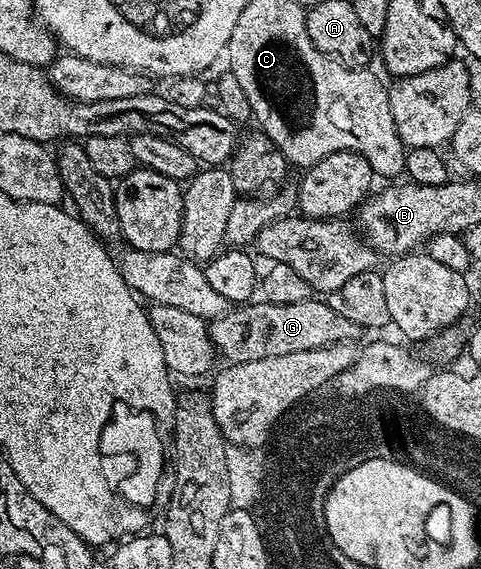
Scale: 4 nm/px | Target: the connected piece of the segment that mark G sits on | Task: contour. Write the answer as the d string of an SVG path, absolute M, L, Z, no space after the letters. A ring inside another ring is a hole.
M265 300L253 304L238 304L227 309L226 313L209 323L210 339L214 341L215 351L227 359L227 363L251 362L252 360L268 360L272 356L288 356L288 352L308 352L316 348L331 346L337 342L354 342L360 327L352 324L352 320L340 316L340 312L332 312L329 301L307 300L300 304L272 304Z

